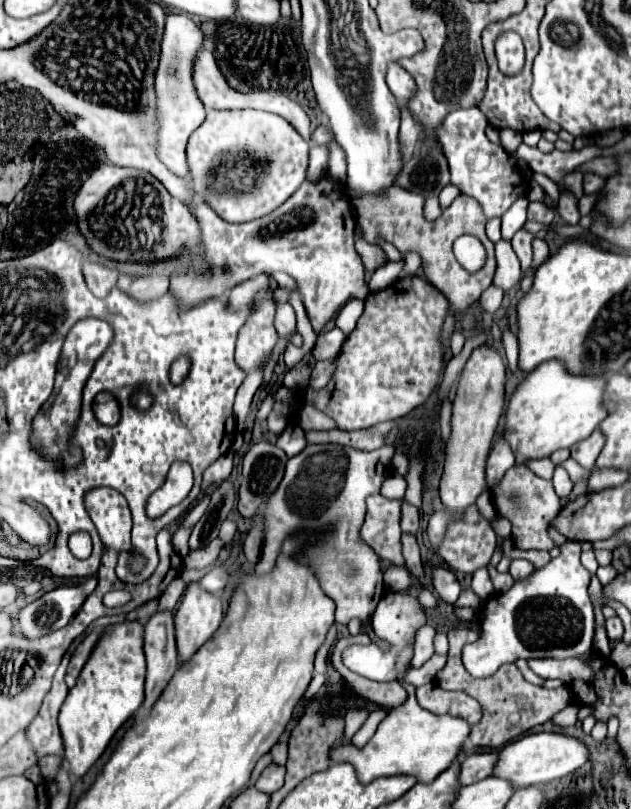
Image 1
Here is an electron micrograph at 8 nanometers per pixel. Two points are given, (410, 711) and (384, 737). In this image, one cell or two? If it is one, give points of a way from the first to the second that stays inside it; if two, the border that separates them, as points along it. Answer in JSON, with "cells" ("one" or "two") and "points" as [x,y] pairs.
{"cells":"one","points":[[404,731]]}

